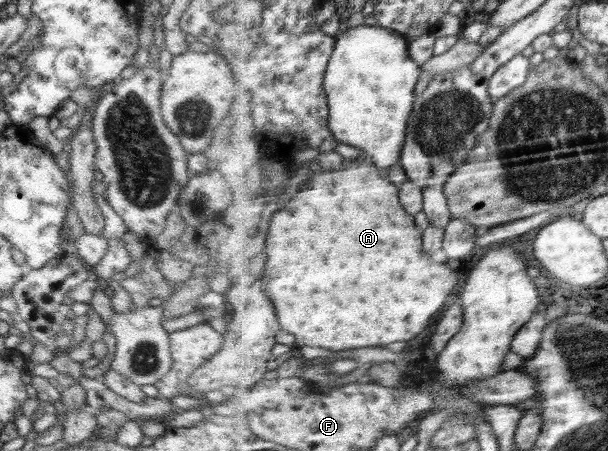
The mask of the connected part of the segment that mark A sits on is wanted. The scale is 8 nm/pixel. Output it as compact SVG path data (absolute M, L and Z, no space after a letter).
M366 155L354 161L346 160L340 170L315 173L315 176L312 176L303 186L303 190L297 192L297 196L285 206L285 210L281 210L273 216L273 220L271 220L271 213L267 213L267 210L260 213L258 220L254 220L254 226L268 235L264 257L261 258L259 264L260 270L266 273L264 276L266 293L275 305L280 325L287 332L297 336L297 344L301 347L325 346L325 348L335 351L345 350L345 348L385 346L385 344L393 344L393 342L401 342L401 340L413 340L443 310L443 306L447 304L451 294L460 293L459 272L457 272L457 268L451 268L457 264L445 261L441 257L433 257L433 254L427 256L428 252L424 248L425 230L418 225L416 215L410 215L406 211L400 192L400 186L391 179L383 178L378 166Z

